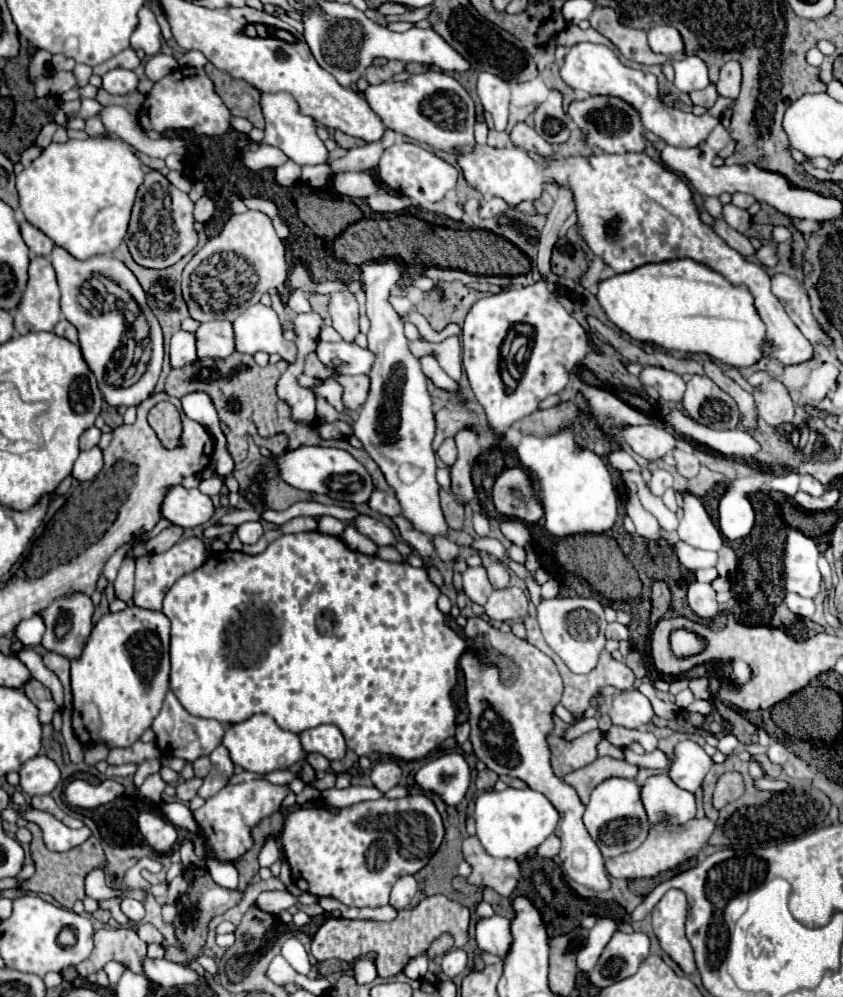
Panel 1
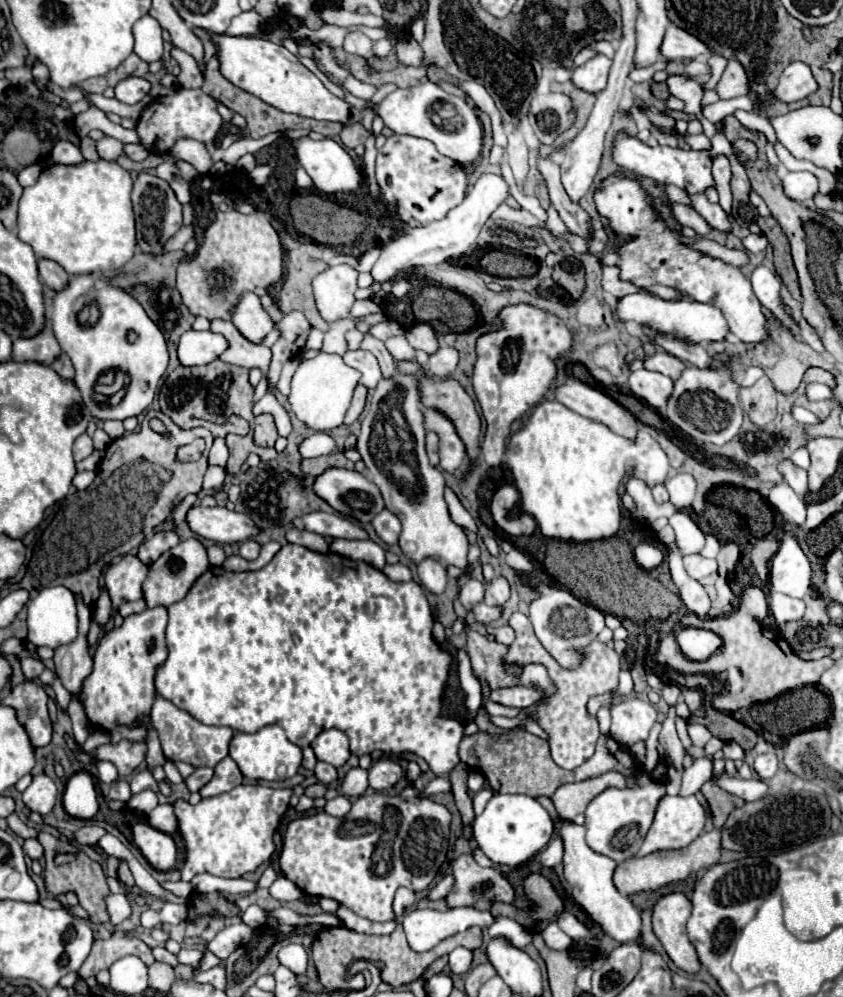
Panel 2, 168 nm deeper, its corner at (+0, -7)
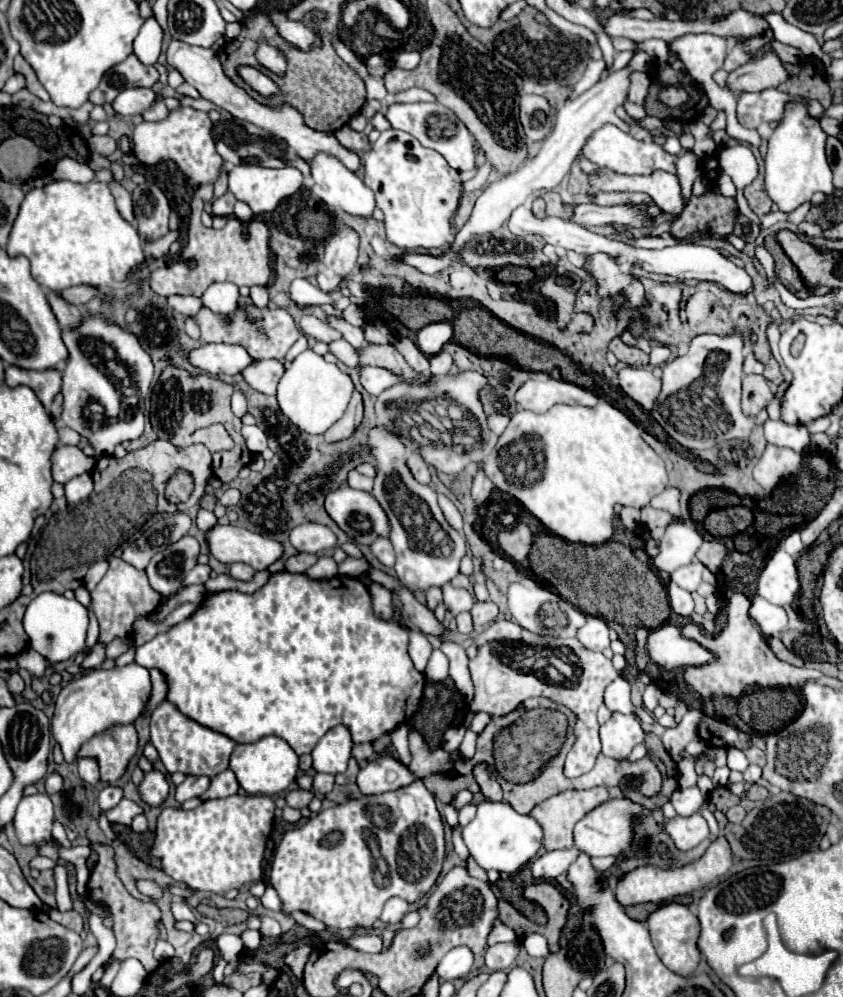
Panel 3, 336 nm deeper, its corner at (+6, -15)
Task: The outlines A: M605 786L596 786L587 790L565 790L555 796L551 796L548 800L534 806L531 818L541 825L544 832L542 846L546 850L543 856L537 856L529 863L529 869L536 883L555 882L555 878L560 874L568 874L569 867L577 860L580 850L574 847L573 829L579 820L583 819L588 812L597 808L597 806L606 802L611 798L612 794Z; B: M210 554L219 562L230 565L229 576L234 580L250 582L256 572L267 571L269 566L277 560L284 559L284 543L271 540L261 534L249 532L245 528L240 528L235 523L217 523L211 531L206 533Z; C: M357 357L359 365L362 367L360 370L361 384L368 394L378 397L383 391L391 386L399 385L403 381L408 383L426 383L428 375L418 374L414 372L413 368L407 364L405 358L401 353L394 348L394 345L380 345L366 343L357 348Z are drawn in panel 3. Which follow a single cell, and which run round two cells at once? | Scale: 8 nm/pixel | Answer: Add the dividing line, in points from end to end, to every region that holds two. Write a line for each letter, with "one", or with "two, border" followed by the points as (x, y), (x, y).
A: two, border (573, 847), (557, 848), (546, 852)
B: two, border (230, 565), (240, 561), (246, 563), (255, 572)
C: two, border (362, 367), (364, 365), (386, 367), (395, 371), (404, 380)

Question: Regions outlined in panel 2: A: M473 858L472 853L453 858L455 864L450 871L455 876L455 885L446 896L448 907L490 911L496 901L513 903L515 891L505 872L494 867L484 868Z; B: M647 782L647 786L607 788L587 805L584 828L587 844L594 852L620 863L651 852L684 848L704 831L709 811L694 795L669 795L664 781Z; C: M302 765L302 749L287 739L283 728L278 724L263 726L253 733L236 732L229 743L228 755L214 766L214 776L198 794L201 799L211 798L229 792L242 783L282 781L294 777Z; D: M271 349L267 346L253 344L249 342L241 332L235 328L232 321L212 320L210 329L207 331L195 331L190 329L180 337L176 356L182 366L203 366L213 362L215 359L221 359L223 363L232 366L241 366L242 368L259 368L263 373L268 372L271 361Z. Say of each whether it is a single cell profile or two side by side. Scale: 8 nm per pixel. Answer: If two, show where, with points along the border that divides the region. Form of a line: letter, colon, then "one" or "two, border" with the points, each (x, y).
A: one
B: two, border (665, 792), (656, 803), (652, 821), (635, 854), (636, 856)
C: two, border (228, 754), (236, 763), (245, 780)
D: two, border (209, 331), (220, 333), (227, 340), (227, 346), (218, 356), (219, 358)

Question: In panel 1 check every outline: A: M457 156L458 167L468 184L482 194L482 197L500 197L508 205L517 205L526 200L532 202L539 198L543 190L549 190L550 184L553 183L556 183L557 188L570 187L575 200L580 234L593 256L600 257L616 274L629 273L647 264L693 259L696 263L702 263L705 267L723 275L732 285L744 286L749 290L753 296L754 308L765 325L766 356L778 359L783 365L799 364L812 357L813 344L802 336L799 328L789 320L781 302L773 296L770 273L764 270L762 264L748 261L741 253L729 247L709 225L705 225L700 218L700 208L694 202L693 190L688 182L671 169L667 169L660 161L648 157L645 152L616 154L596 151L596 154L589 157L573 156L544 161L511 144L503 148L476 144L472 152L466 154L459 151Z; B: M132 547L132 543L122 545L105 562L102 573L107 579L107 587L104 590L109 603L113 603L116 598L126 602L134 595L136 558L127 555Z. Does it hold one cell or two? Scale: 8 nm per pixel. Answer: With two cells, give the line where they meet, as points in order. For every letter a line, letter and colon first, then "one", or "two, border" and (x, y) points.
A: one
B: two, border (127, 555), (122, 559), (114, 578), (113, 589), (116, 597)

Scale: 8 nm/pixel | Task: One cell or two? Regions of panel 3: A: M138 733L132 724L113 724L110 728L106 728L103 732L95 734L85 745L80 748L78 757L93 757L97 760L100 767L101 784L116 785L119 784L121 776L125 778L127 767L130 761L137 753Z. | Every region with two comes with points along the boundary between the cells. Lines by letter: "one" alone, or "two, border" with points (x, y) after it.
A: one

